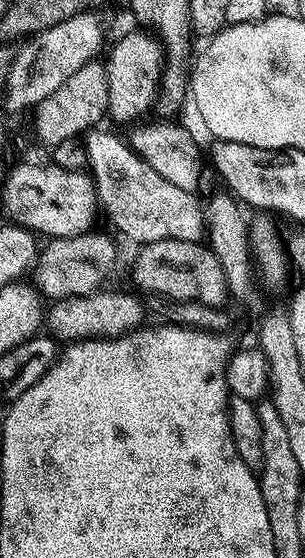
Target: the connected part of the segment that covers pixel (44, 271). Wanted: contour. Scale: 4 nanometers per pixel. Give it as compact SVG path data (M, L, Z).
M89 231L77 237L54 237L47 242L48 246L39 250L38 256L30 270L31 284L34 286L41 298L55 303L67 297L85 297L97 292L100 285L112 273L112 268L116 265L116 245L104 233Z

